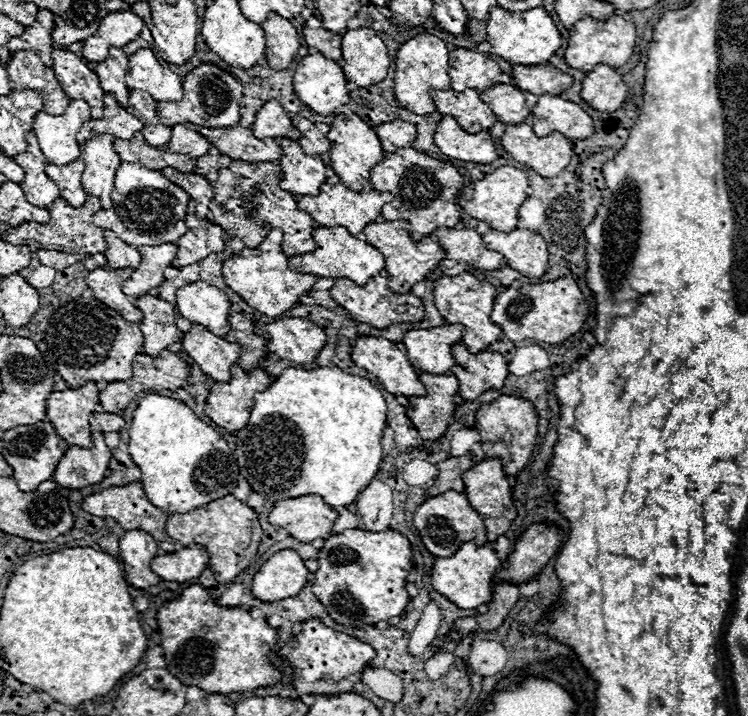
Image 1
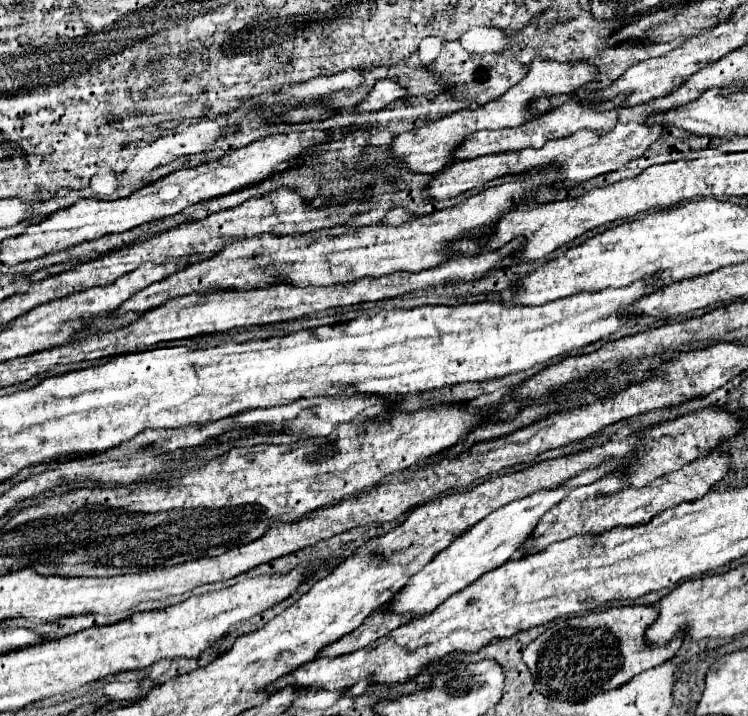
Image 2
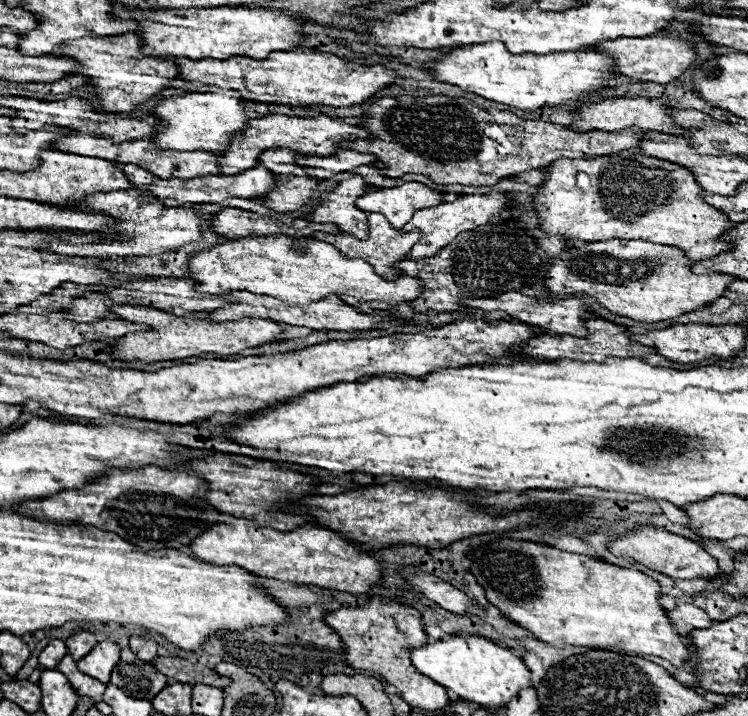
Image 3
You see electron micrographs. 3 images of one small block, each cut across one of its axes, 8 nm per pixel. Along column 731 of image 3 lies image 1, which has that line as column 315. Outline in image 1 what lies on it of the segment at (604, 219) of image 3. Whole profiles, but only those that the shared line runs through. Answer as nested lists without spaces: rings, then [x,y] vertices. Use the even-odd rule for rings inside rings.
[[[234,160],[230,166],[220,168],[218,178],[210,182],[214,188],[214,198],[210,204],[210,214],[212,214],[210,220],[214,224],[220,224],[234,238],[240,238],[248,248],[260,246],[270,230],[280,228],[284,232],[282,248],[286,256],[314,252],[316,244],[312,232],[320,224],[312,220],[308,212],[298,208],[298,202],[290,192],[284,192],[280,188],[280,176],[282,168],[272,162]]]

